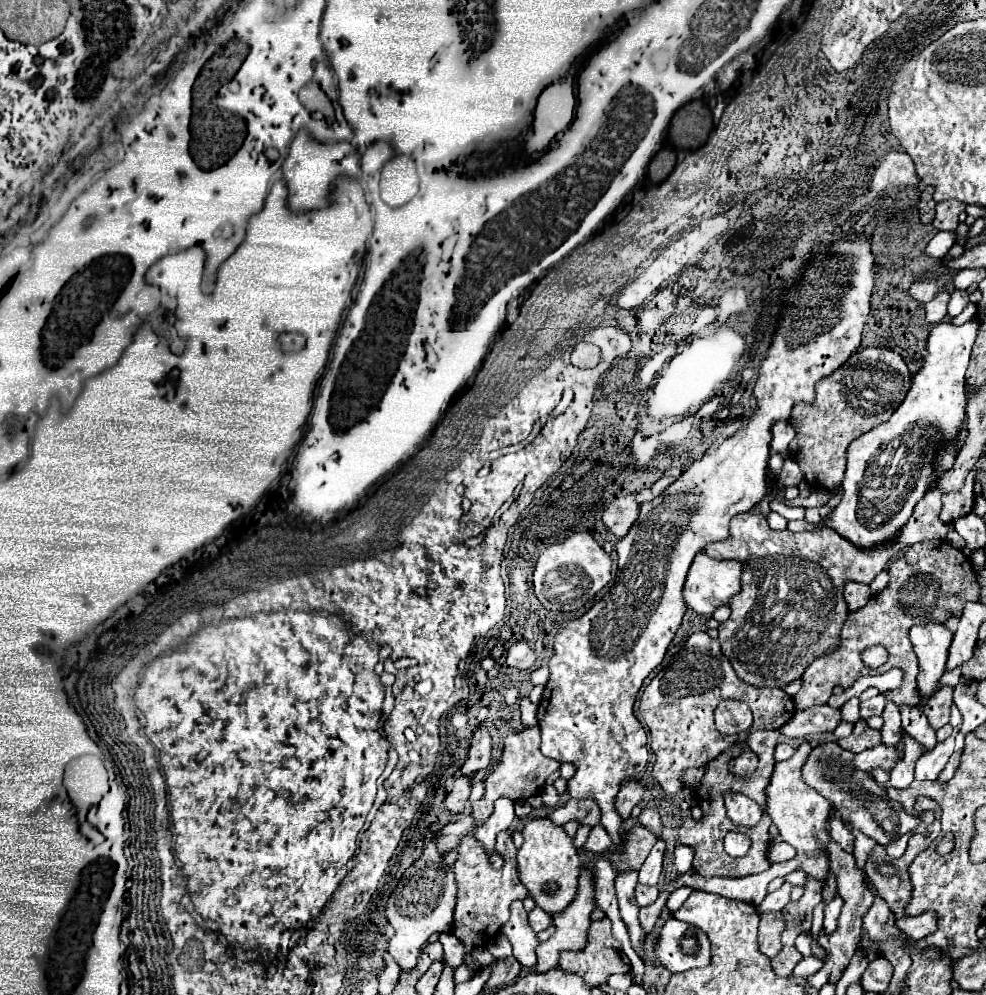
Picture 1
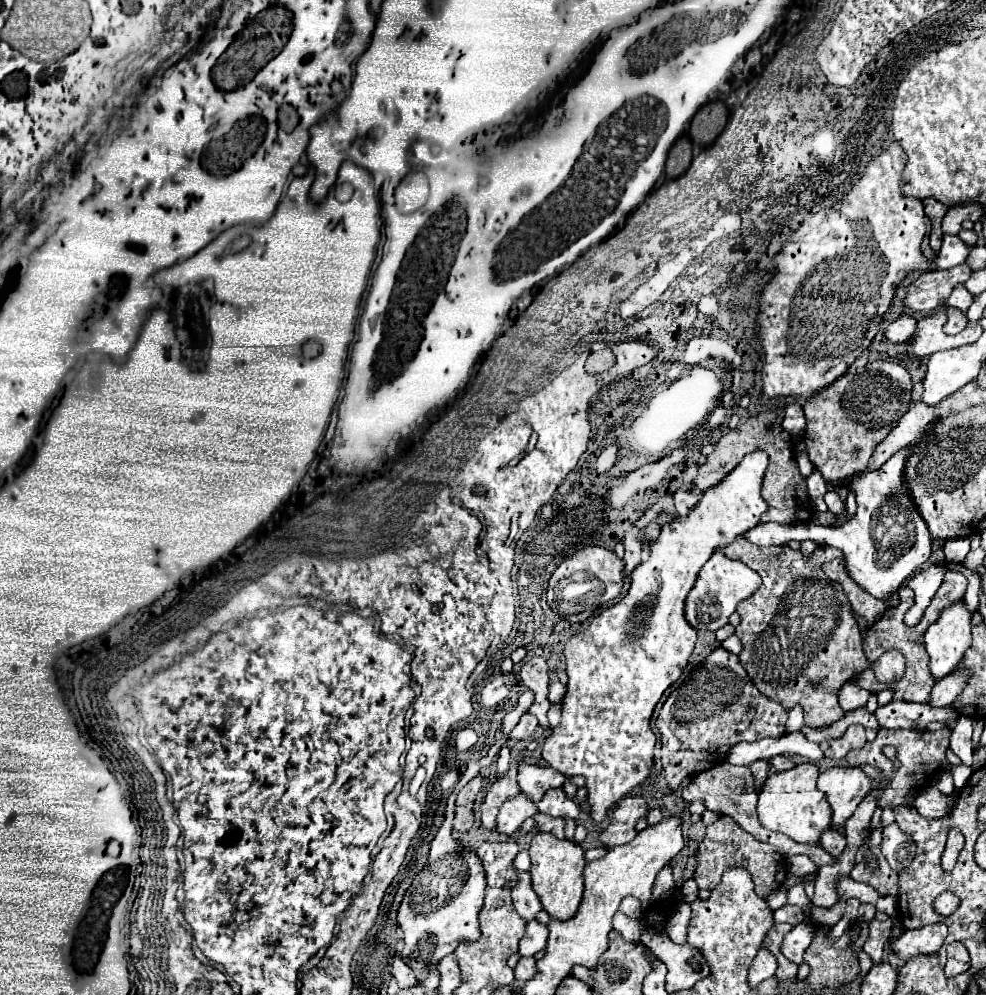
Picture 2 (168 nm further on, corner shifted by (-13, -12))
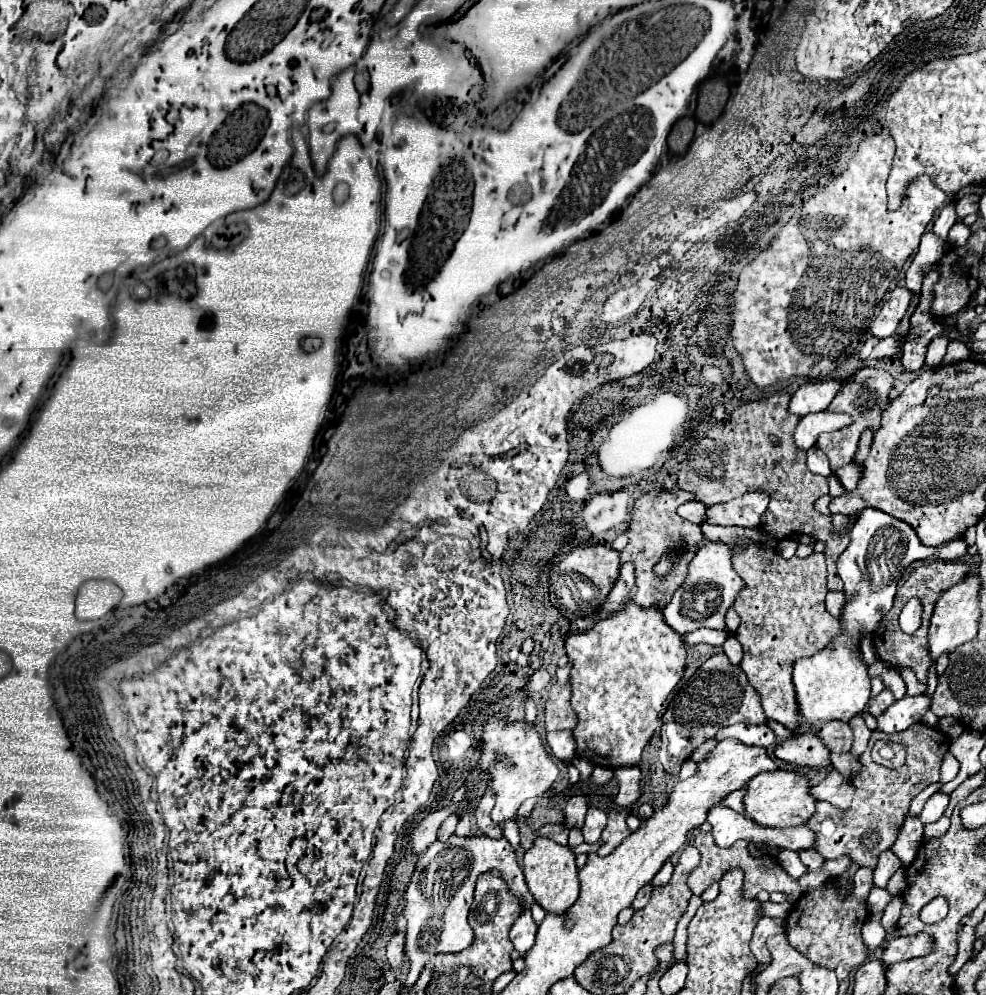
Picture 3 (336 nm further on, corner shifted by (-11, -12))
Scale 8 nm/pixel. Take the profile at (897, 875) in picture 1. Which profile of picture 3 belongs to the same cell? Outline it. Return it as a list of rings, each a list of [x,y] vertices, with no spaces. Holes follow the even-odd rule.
[[[916,723],[906,731],[892,733],[892,735],[882,731],[872,731],[868,749],[860,755],[862,771],[852,779],[852,785],[856,787],[852,807],[848,811],[840,811],[836,807],[830,807],[828,803],[822,801],[816,803],[816,813],[812,821],[808,821],[808,827],[816,831],[816,835],[820,837],[820,841],[816,841],[816,851],[828,859],[850,855],[860,867],[876,869],[880,851],[894,845],[896,829],[902,825],[912,799],[930,783],[938,781],[940,763],[944,753],[948,751],[948,745],[950,745],[950,737],[946,733],[928,727],[924,723]],[[876,739],[902,743],[906,747],[906,763],[900,769],[888,769],[874,763],[870,757],[870,747],[874,745]]]

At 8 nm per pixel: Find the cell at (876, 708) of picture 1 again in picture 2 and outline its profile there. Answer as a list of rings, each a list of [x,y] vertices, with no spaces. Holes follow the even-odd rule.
[[[890,701],[874,711],[880,727],[886,729],[920,729],[924,731],[930,721],[948,723],[958,717],[958,713],[950,711],[950,707],[930,707],[922,703],[904,703],[904,701]]]

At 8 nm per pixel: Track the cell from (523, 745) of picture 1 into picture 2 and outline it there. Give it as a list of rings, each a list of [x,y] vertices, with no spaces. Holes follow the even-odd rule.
[[[510,767],[506,771],[506,775],[502,775],[500,779],[494,781],[494,785],[488,789],[486,797],[484,797],[484,803],[480,805],[480,811],[482,811],[482,827],[488,829],[488,831],[494,831],[496,829],[496,815],[498,815],[498,809],[500,805],[518,795],[520,793],[520,787],[516,783],[516,773],[518,769],[516,767]]]

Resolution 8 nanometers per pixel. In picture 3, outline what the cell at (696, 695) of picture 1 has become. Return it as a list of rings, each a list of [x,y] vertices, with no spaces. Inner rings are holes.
[[[718,653],[686,681],[686,687],[678,689],[678,693],[668,703],[666,713],[662,715],[662,745],[658,749],[658,759],[666,773],[678,775],[682,763],[692,755],[694,749],[716,737],[718,729],[734,723],[768,725],[768,717],[762,709],[758,691],[748,683],[744,671],[738,665],[732,665],[724,653]]]

